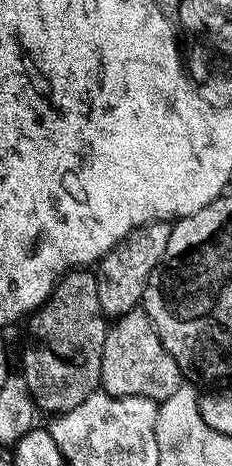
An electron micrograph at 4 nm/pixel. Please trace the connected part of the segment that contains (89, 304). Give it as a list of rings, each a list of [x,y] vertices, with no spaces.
[[[74,268],[61,275],[51,296],[39,309],[33,311],[28,322],[29,343],[25,346],[19,373],[27,380],[27,388],[37,403],[38,411],[45,413],[46,410],[49,416],[66,414],[71,408],[83,404],[87,396],[98,393],[107,319],[99,304],[96,273],[89,268]]]

